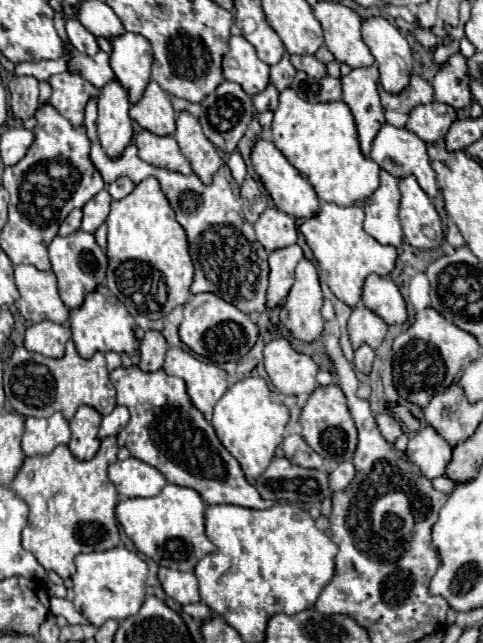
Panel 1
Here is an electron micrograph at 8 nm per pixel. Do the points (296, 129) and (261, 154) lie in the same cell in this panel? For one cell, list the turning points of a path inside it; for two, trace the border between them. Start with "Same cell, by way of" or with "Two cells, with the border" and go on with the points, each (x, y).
Two cells, with the border (274, 142), (274, 145), (282, 152), (282, 155), (312, 184), (321, 202)

